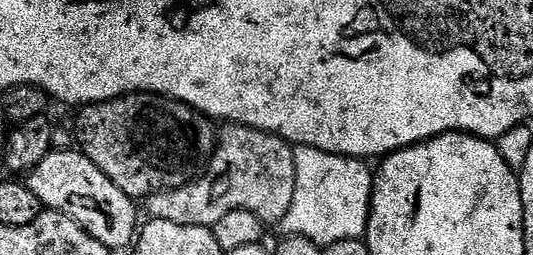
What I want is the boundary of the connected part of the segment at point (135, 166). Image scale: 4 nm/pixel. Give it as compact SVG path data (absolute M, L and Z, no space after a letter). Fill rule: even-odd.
M127 94L85 105L77 114L79 149L133 200L189 186L208 169L216 152L218 130L212 127L213 119L162 94Z

